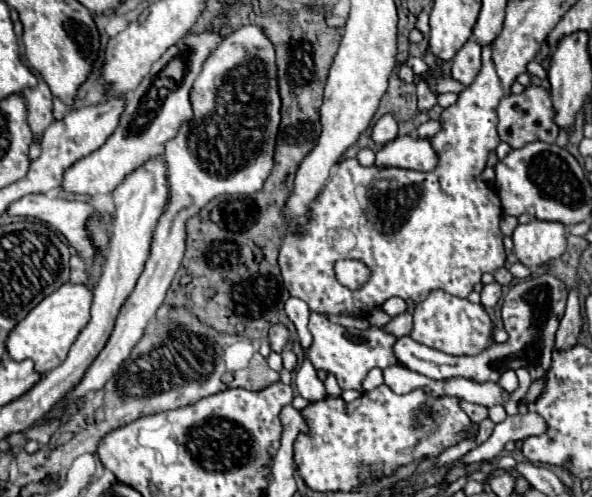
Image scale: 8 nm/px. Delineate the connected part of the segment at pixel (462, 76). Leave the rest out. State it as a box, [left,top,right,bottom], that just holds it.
[452,39,482,87]

